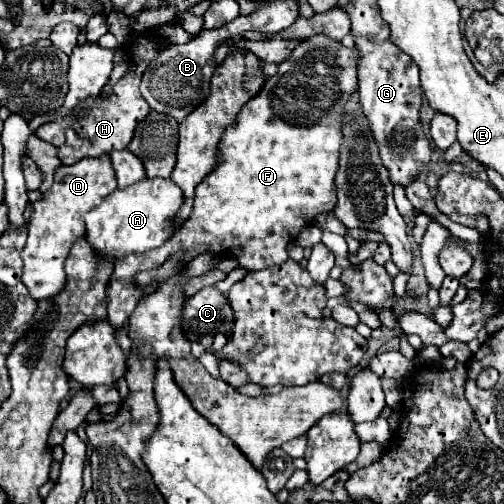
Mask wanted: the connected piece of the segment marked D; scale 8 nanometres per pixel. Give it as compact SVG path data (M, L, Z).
M109 156L85 158L71 166L59 166L55 172L53 186L43 194L41 200L33 202L33 216L29 220L27 244L21 252L23 258L23 284L29 288L35 300L49 300L65 288L65 270L63 264L69 256L71 246L85 234L83 216L101 204L117 188L115 172L111 168Z

